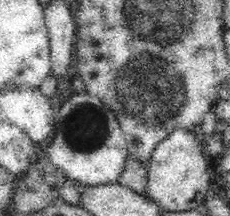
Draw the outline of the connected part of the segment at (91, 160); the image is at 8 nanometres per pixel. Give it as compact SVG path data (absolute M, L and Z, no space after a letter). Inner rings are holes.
M74 93L56 111L55 133L48 144L48 155L51 163L64 173L67 180L95 187L119 183L128 147L115 114L93 96Z

